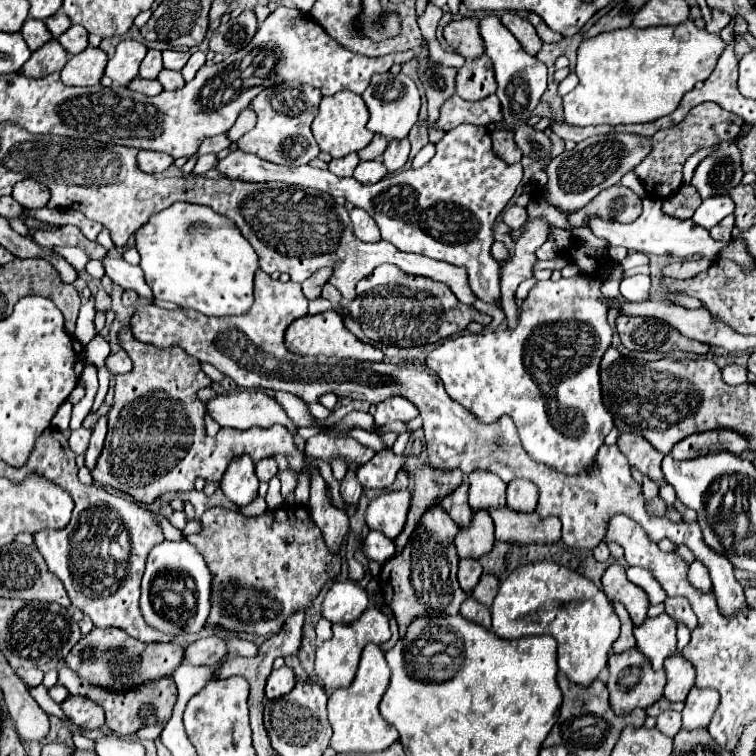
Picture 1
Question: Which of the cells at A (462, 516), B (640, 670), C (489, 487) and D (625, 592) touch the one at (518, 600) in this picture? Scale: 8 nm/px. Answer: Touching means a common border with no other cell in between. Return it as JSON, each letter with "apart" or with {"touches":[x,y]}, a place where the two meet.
{"A":"apart","B":{"touches":[607,662]},"C":"apart","D":{"touches":[605,594]}}

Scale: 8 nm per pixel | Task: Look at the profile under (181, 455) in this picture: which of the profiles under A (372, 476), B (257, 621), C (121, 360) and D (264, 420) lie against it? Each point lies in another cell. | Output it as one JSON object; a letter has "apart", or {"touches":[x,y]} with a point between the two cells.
{"A":"apart","B":{"touches":[321,531]},"C":{"touches":[130,359]},"D":{"touches":[260,426]}}

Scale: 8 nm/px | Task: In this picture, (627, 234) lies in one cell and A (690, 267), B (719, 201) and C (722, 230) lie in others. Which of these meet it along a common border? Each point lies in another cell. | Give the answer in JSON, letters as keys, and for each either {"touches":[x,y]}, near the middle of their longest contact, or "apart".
{"A":{"touches":[694,256]},"B":{"touches":[699,224]},"C":{"touches":[717,240]}}

